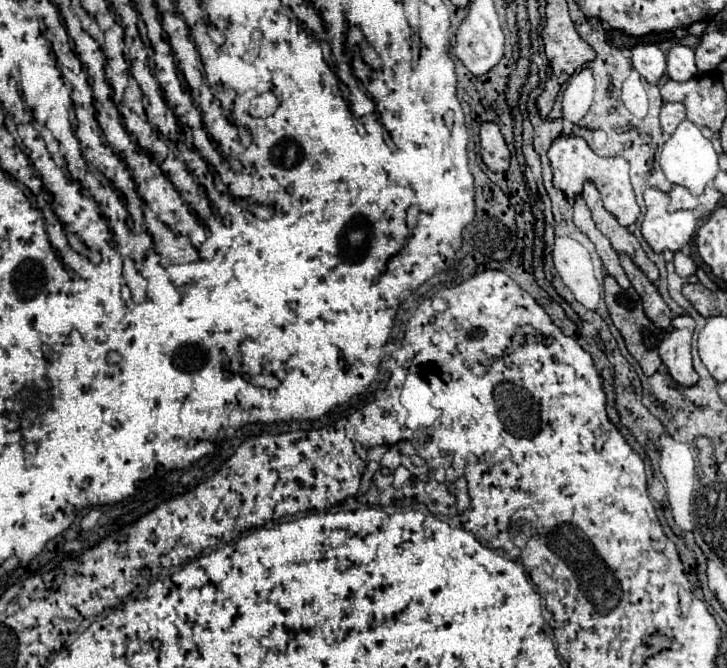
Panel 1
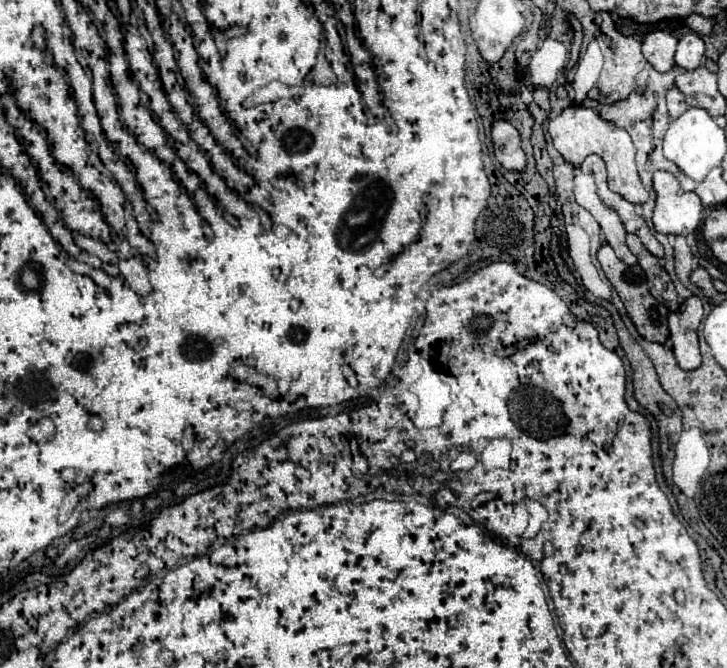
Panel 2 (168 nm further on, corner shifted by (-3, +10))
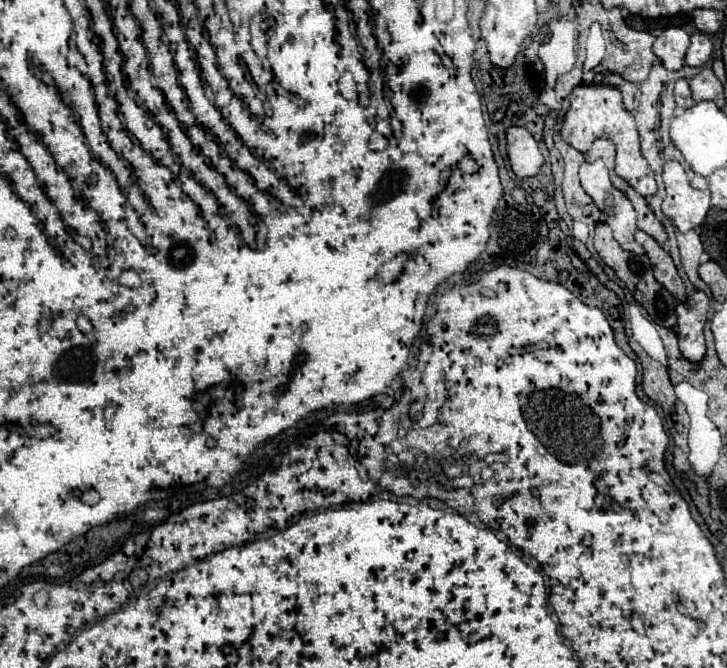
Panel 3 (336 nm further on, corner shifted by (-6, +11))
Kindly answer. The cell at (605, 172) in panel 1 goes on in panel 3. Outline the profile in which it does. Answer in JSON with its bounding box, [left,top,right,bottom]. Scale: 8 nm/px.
[561,83,657,197]

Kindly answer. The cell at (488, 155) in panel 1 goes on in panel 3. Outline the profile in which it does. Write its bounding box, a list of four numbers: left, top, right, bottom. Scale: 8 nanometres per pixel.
[507,127,543,177]

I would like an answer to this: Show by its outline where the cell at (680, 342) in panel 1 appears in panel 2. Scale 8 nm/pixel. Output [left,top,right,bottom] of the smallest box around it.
[668,296,702,370]

